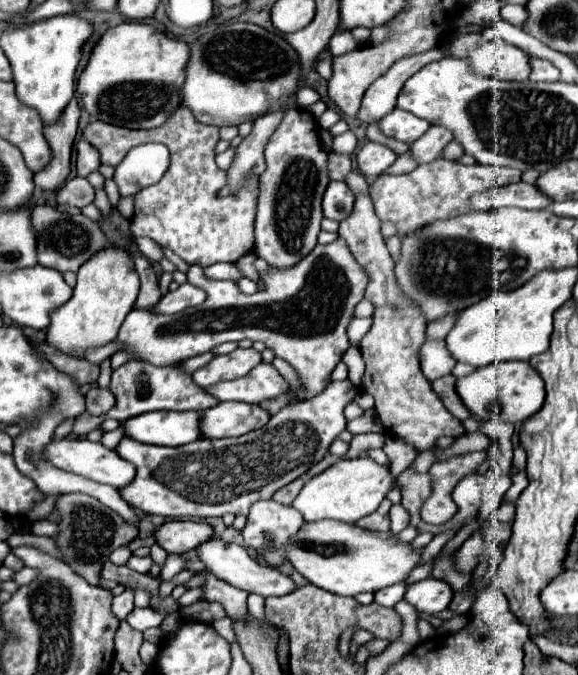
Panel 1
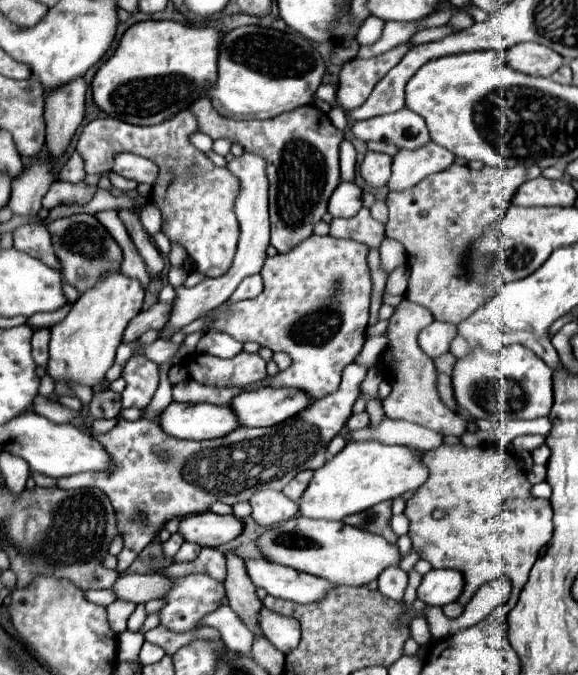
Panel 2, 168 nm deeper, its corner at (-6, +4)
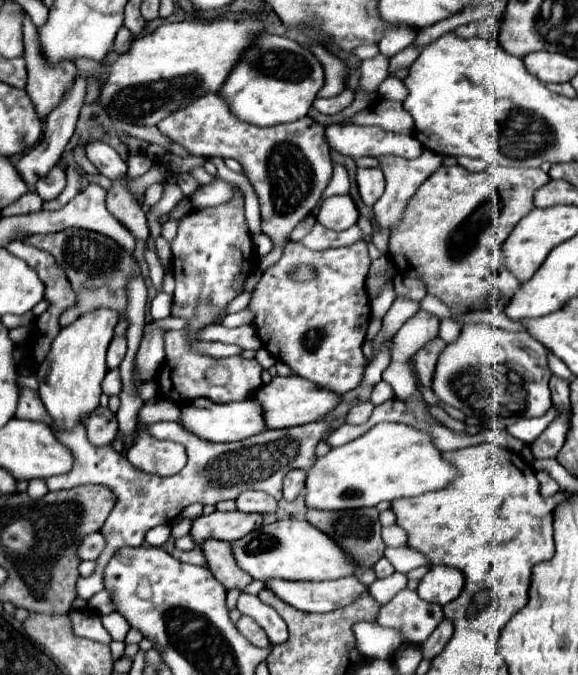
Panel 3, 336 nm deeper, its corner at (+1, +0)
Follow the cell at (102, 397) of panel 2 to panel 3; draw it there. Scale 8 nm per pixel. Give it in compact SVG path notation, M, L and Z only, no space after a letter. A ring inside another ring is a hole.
M98 408L92 412L92 416L86 422L86 434L90 444L94 446L106 446L112 444L118 434L118 422L116 416L108 408Z

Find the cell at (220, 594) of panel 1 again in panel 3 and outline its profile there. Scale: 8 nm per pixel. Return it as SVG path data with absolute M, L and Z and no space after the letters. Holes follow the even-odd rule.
M196 546L194 550L188 550L188 552L174 548L174 550L172 550L172 556L174 556L174 558L178 558L180 562L188 562L188 564L200 564L200 566L206 566L206 562L204 562L204 554L202 554L202 550L198 550L198 546Z

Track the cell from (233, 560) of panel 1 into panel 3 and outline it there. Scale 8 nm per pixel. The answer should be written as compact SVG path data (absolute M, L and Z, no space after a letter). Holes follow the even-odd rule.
M358 576L324 580L324 582L266 582L266 588L276 592L284 602L302 612L332 612L350 606L368 586Z

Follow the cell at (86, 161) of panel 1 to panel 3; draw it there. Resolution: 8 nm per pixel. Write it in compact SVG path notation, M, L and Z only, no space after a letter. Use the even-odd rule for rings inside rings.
M56 166L56 168L52 168L44 178L40 178L40 180L36 182L34 192L36 192L44 202L48 202L48 200L54 200L54 198L64 190L64 186L66 186L66 172Z

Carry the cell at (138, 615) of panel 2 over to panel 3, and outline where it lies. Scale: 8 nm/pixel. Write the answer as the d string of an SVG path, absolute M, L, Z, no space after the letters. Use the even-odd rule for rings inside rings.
M110 612L110 614L106 614L106 616L102 616L102 624L104 624L104 628L108 630L108 634L114 638L114 640L124 640L124 636L128 634L128 630L130 630L130 626L128 626L128 622L124 620L124 616L120 616L118 612Z

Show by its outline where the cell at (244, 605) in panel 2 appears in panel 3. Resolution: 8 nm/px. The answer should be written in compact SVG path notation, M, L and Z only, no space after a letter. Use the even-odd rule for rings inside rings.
M204 540L204 542L200 542L198 548L204 552L206 564L212 570L214 578L218 582L222 582L226 590L230 590L230 588L244 590L252 582L252 576L244 574L244 570L240 570L236 566L236 560L232 558L232 546L230 546L230 542Z

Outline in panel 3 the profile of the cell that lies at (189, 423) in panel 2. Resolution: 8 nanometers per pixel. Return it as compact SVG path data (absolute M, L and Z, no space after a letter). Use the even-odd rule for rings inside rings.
M206 398L192 400L182 406L182 426L192 430L200 438L208 438L212 442L238 442L250 436L256 436L266 430L264 422L264 408L256 400L248 402L228 402L228 404L218 404Z

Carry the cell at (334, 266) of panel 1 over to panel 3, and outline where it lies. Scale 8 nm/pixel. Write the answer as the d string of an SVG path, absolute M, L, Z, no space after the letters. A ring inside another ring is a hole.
M366 240L322 252L308 250L298 242L286 244L282 258L262 274L250 300L250 310L256 314L254 326L268 352L286 362L298 376L318 382L322 388L338 394L356 388L368 366L362 344L370 322L366 292L370 262ZM296 264L312 264L316 278L304 284L290 280L290 270Z

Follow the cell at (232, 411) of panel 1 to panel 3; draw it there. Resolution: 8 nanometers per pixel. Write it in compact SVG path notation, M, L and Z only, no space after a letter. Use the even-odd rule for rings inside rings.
M276 376L272 378L270 384L258 390L254 400L258 400L264 406L264 418L268 418L268 428L290 428L322 420L342 402L342 396L300 376L288 376L288 378Z

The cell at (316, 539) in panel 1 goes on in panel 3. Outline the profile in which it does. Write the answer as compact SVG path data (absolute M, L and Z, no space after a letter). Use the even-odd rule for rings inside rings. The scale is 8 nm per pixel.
M278 520L274 524L266 524L244 538L232 542L232 552L236 558L236 564L248 572L254 580L268 582L272 578L278 580L334 580L352 576L354 568L352 562L348 562L348 556L344 550L336 546L336 542L330 542L330 538L316 530L306 520Z

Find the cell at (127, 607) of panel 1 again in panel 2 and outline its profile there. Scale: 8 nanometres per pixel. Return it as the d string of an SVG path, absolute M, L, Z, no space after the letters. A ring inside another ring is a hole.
M115 600L113 604L107 606L107 614L109 614L109 624L115 630L115 634L121 634L127 628L127 620L135 610L135 602L127 602L127 600Z

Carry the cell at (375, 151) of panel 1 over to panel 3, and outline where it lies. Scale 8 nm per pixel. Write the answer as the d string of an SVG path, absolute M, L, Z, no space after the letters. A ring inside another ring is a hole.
M360 168L356 174L360 198L364 204L374 206L374 202L384 194L384 174L380 168Z

